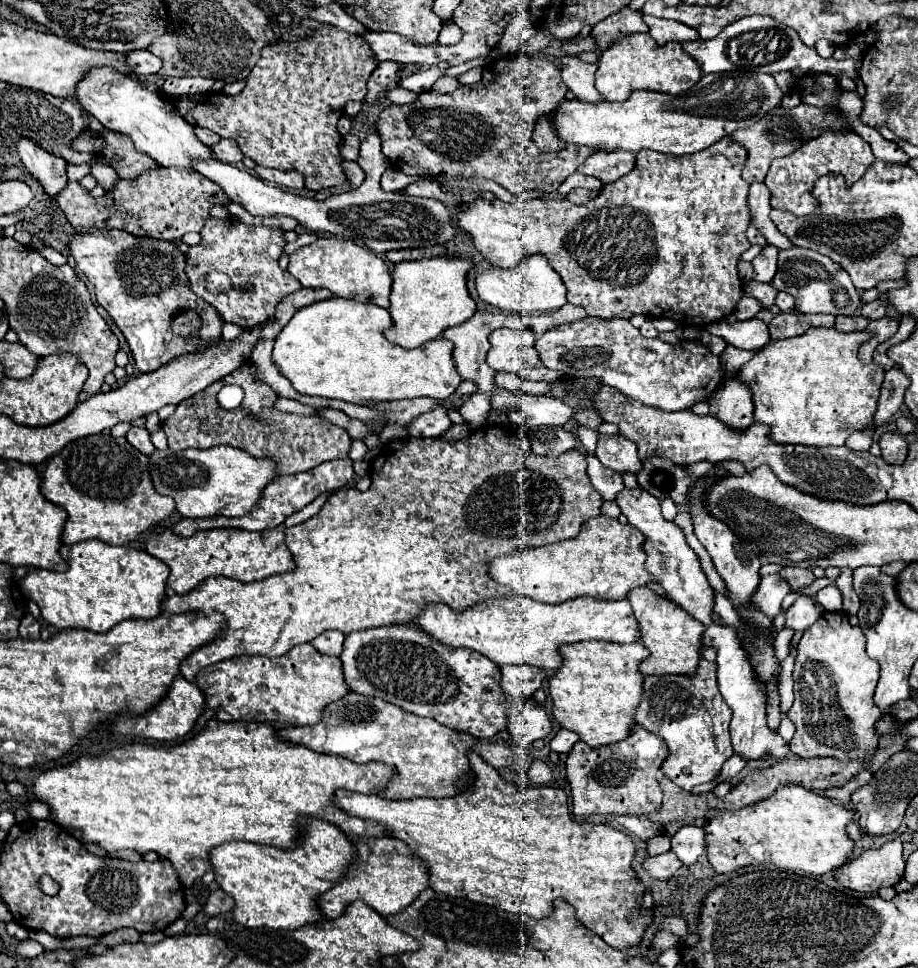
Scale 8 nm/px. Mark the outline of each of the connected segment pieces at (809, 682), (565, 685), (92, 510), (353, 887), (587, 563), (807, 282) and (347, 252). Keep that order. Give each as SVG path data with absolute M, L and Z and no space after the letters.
M823 612L823 616L809 626L797 646L797 660L793 670L795 682L795 702L789 710L789 718L797 726L789 748L801 758L831 756L837 760L861 760L869 764L875 750L879 748L881 734L875 730L875 724L883 718L883 712L873 702L875 686L879 680L879 662L869 658L865 652L865 634L859 626L851 626L845 612Z
M587 640L561 648L563 666L549 680L549 694L553 698L553 718L567 730L579 734L579 738L591 748L599 748L605 744L615 744L625 740L635 726L635 710L643 698L643 680L645 676L639 672L639 664L649 656L649 650L641 644L613 644L605 640Z
M107 432L87 436L83 444L75 440L53 456L41 482L41 494L69 514L63 530L65 544L95 538L123 546L149 526L169 518L175 510L173 498L155 492L149 476L149 458L137 452L125 438L113 438Z
M397 838L359 840L355 842L355 852L359 864L355 864L345 874L345 878L335 888L325 892L319 900L319 908L329 920L339 918L355 900L363 900L383 916L397 914L405 910L423 890L429 888L429 872L425 868L425 862L417 854L413 854L413 850L409 850L405 842Z
M595 516L581 526L581 532L575 538L495 558L489 564L489 574L499 584L513 588L517 594L545 604L561 604L577 596L619 600L627 598L627 594L637 586L657 582L657 578L645 570L647 558L643 542L645 536L637 528L607 516Z
M789 248L779 250L779 270L773 278L773 286L795 298L795 310L801 314L831 314L831 316L855 316L861 306L861 296L853 286L849 274L837 266L829 256L815 250Z
M333 236L319 238L315 244L303 246L289 256L289 274L295 276L303 288L327 288L341 298L357 298L371 294L371 304L381 308L389 306L391 274L385 262L373 252L357 246L349 240L337 240Z

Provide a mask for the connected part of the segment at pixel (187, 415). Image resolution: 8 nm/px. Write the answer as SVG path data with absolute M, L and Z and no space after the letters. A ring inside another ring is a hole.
M253 362L241 364L237 370L227 374L223 380L213 382L205 390L197 392L193 398L187 398L181 402L173 416L163 422L163 432L167 434L169 448L173 452L185 450L185 448L211 448L219 444L229 444L235 448L241 448L257 458L271 456L279 464L279 474L299 474L315 468L317 464L335 460L335 458L347 458L351 436L323 420L321 416L297 416L297 414L285 414L275 410L275 392L271 386L263 384L255 378L257 366ZM221 384L237 384L243 388L245 398L243 402L233 410L223 410L217 402L217 392Z

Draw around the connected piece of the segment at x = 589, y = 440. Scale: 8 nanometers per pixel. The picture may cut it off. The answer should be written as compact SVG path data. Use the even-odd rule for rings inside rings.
M580 427L578 429L578 438L581 440L584 447L587 447L586 450L589 454L595 454L598 436L599 433L597 431L585 427Z

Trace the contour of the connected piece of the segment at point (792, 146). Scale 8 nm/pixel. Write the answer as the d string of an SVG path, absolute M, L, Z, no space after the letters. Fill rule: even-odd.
M799 104L797 108L791 108L791 110L777 108L771 114L767 114L761 122L757 122L757 126L751 126L749 130L733 132L731 140L741 144L747 150L747 162L745 162L745 168L743 168L743 180L749 182L749 184L763 182L765 176L767 176L769 164L775 158L789 156L803 142L815 138L817 134L821 134L825 130L837 130L837 126L851 128L841 112L831 112L831 110L821 110L821 108L815 108L815 106L809 106L809 104Z

